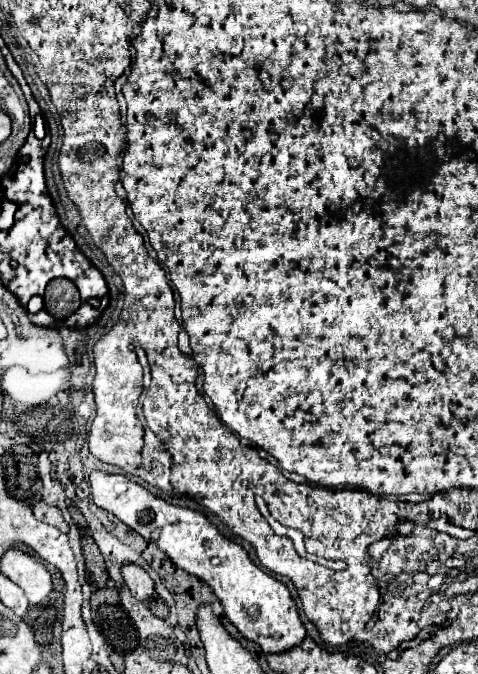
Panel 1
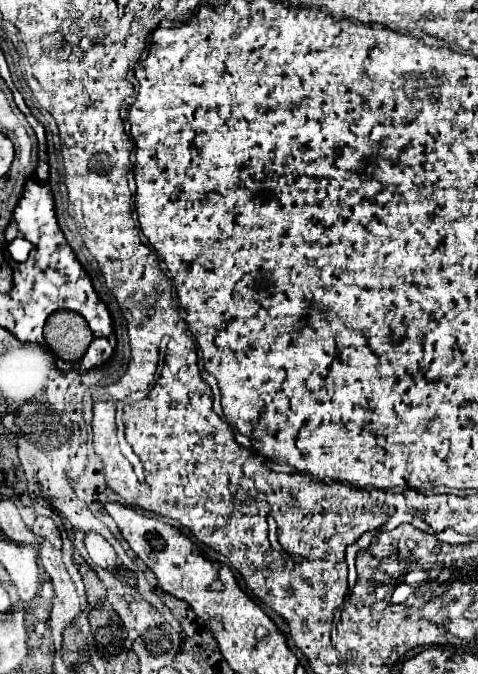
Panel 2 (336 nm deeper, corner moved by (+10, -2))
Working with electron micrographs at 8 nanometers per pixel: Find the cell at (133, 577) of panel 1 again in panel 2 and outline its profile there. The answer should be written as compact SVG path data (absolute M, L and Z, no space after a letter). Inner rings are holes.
M88 532L86 538L84 538L84 546L86 546L86 552L88 552L88 556L92 558L92 562L96 566L102 566L106 570L116 568L118 556L116 556L114 548L110 546L110 542L106 538L102 538L100 534Z

